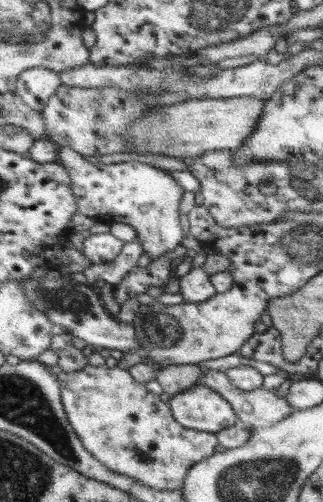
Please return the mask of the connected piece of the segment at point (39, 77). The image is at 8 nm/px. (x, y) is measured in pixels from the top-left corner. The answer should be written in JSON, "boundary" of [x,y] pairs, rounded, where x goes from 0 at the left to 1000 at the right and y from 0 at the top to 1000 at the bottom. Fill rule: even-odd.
{"boundary":[[[111,133],[68,145],[56,185],[87,209],[133,229],[133,221],[149,213],[161,191],[192,171],[198,165],[186,143],[142,133]]]}

